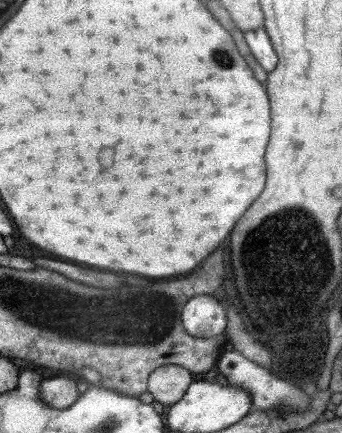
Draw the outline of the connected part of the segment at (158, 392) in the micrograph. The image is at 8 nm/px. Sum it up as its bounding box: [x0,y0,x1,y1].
[148,365,193,406]

